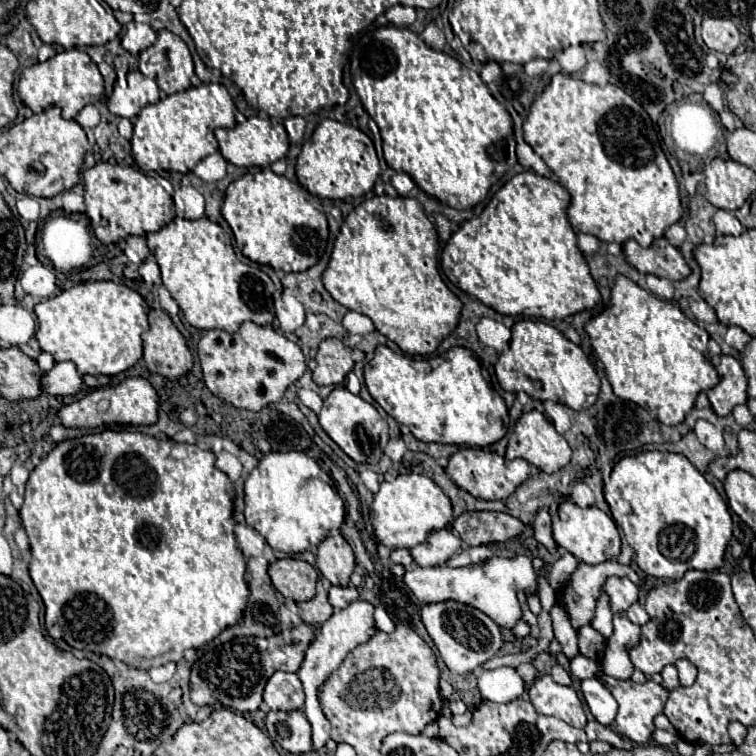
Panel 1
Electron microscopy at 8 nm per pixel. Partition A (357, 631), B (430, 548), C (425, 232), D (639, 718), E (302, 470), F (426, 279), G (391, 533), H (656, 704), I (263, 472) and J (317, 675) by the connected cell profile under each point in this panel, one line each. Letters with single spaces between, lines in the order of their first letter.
A J
B
C F
D H
E I
G

